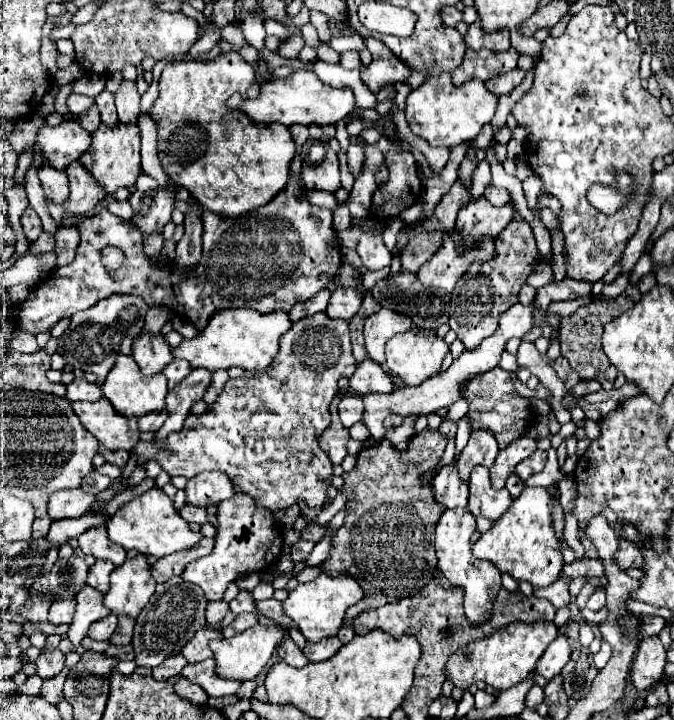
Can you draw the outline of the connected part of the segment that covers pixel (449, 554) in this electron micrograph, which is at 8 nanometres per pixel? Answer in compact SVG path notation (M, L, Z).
M446 509L436 525L436 557L438 557L438 569L442 575L458 587L464 587L464 613L472 625L478 625L486 621L492 613L492 599L496 597L500 583L500 571L492 567L486 559L476 559L470 549L470 537L476 531L476 517L466 509Z

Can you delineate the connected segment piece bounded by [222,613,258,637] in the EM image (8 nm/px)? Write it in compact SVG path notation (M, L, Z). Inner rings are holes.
M242 613L242 615L238 615L228 627L222 629L222 635L224 635L224 637L238 635L238 633L244 631L246 627L252 627L254 623L258 623L258 621L256 621L256 615L252 615L252 613Z

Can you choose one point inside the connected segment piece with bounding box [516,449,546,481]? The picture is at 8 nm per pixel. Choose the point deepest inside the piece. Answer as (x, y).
(536, 461)

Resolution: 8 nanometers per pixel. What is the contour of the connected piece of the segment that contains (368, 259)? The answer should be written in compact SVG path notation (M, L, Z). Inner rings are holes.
M362 233L360 243L358 243L358 255L362 259L362 265L370 271L380 271L390 267L390 259L392 253L388 251L388 247L382 243L380 235L370 235L370 233Z

